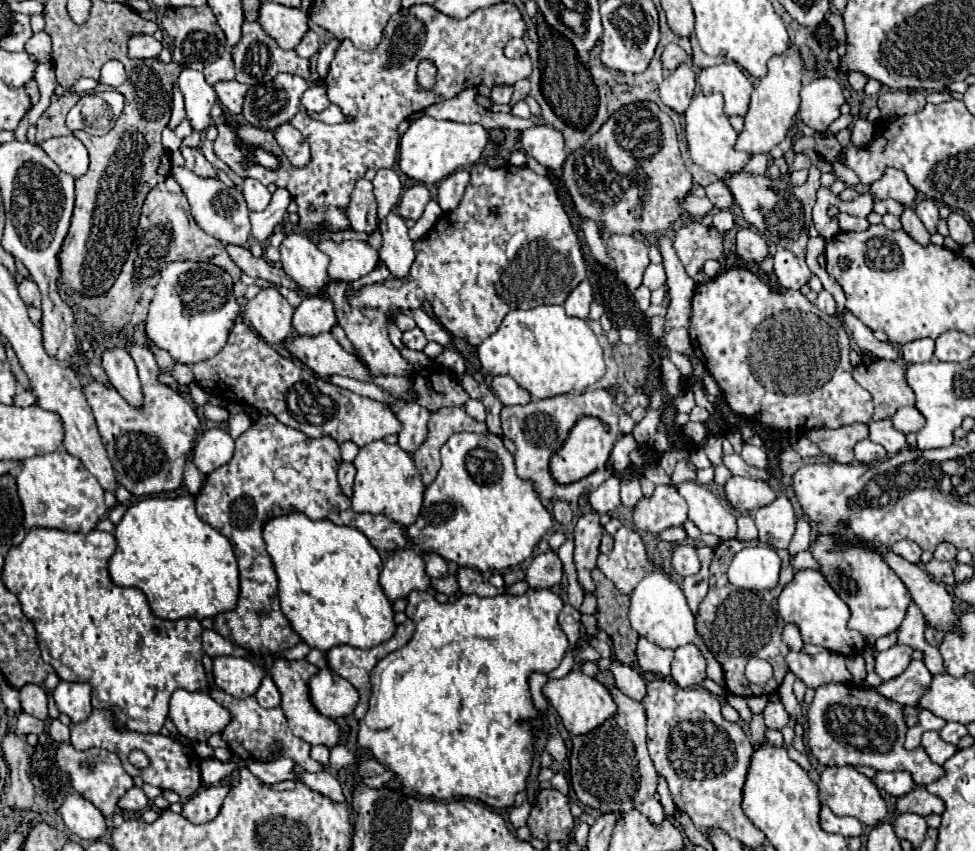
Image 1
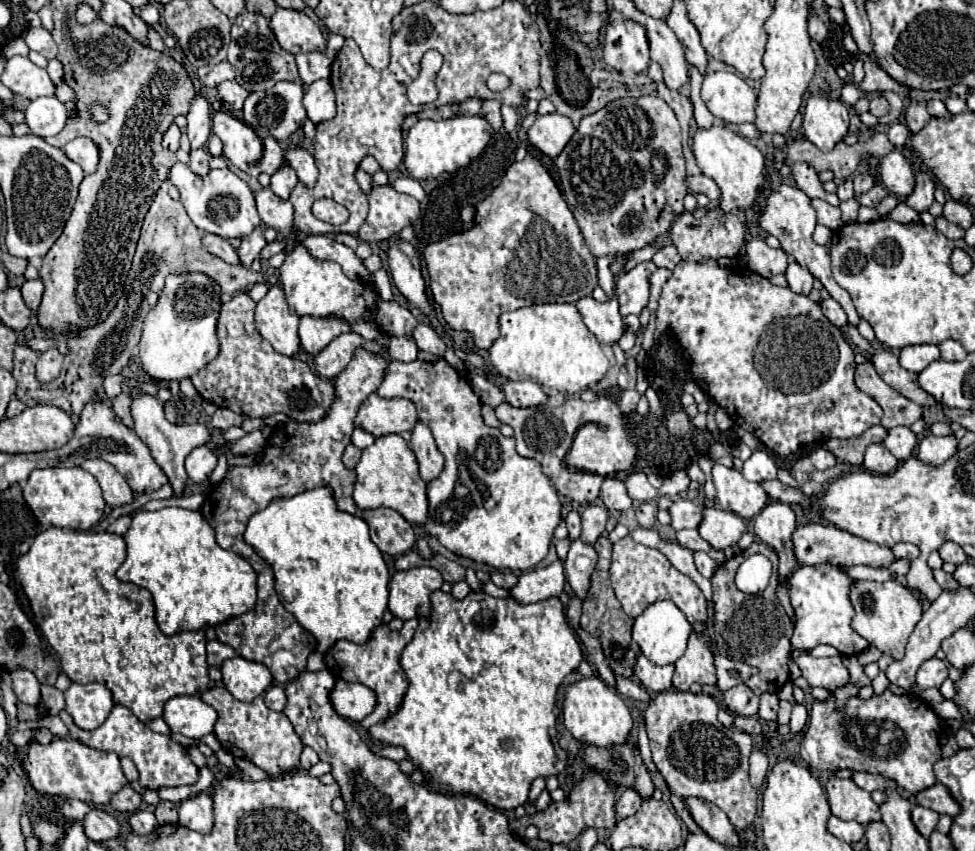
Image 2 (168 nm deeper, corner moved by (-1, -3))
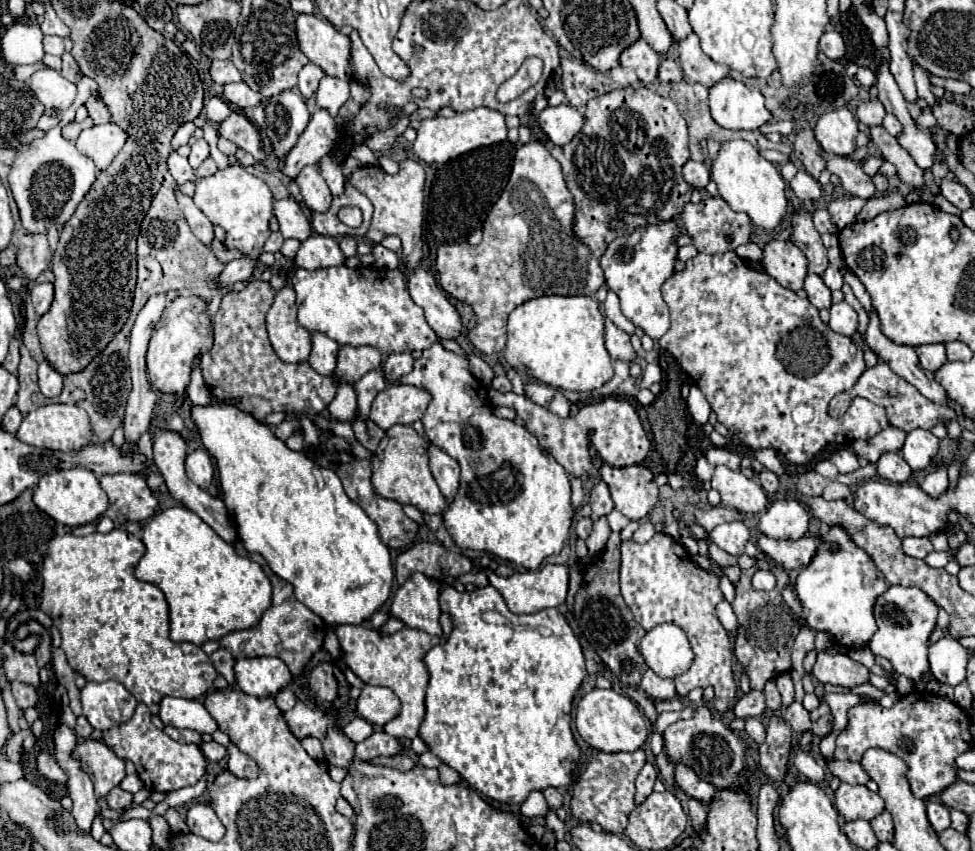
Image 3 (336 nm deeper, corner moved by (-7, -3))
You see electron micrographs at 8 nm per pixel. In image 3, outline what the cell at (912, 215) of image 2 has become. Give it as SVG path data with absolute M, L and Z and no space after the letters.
M891 193L891 195L875 195L871 197L865 207L861 209L861 213L857 215L857 221L865 221L865 219L873 219L877 217L879 213L885 213L885 211L895 211L895 209L901 209L905 207L905 197L897 195L897 193Z

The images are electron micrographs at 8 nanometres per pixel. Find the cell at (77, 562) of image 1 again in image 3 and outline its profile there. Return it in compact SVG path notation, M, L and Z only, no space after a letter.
M123 529L91 533L85 537L75 537L73 533L53 537L43 561L39 563L39 577L43 581L41 611L49 615L53 625L59 629L61 649L65 651L69 665L87 681L119 681L137 703L143 701L147 707L151 703L161 703L163 697L199 699L213 687L217 671L199 645L171 641L169 609L163 591L133 577L133 569L143 553L143 541Z

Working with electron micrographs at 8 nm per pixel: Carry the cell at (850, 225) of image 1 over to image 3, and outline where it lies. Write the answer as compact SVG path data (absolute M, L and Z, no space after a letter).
M799 169L797 175L791 179L791 189L793 193L799 197L799 199L811 199L811 201L817 201L821 199L823 191L821 191L821 185L817 179L813 179L807 171Z

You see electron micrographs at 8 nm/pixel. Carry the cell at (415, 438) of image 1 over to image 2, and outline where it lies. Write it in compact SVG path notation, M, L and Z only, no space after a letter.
M417 423L415 429L413 429L413 439L409 441L409 447L413 449L415 457L417 457L417 463L419 463L419 469L421 469L421 477L429 483L433 479L439 477L439 473L443 471L443 455L439 453L437 445L435 445L435 439L431 435L431 431L423 425L423 423Z

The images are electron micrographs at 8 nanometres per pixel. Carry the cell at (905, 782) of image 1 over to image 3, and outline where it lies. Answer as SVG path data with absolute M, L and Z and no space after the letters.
M831 761L829 763L829 771L839 777L845 783L861 783L867 785L869 781L869 773L861 767L861 763L853 763L853 761Z

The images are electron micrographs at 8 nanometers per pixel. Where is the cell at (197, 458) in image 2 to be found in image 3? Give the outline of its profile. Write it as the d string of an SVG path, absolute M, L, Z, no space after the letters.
M197 449L191 455L187 455L185 469L187 469L189 479L195 485L199 485L201 489L207 489L211 485L213 477L215 477L213 461L211 461L211 457L209 457L209 453L205 449Z

